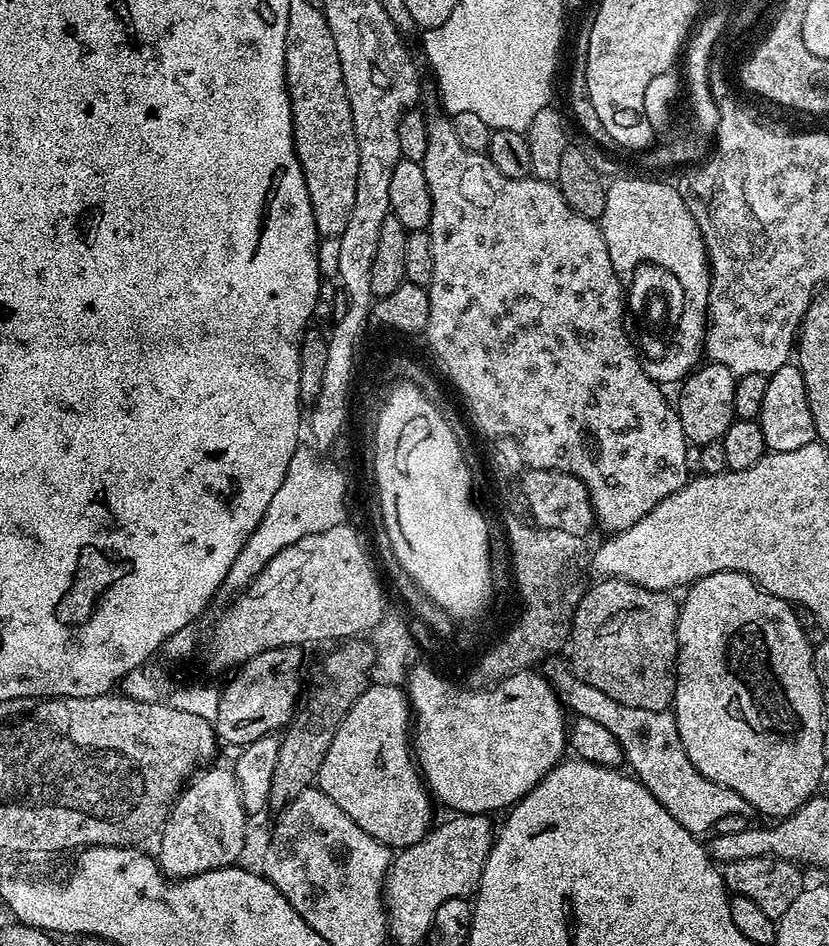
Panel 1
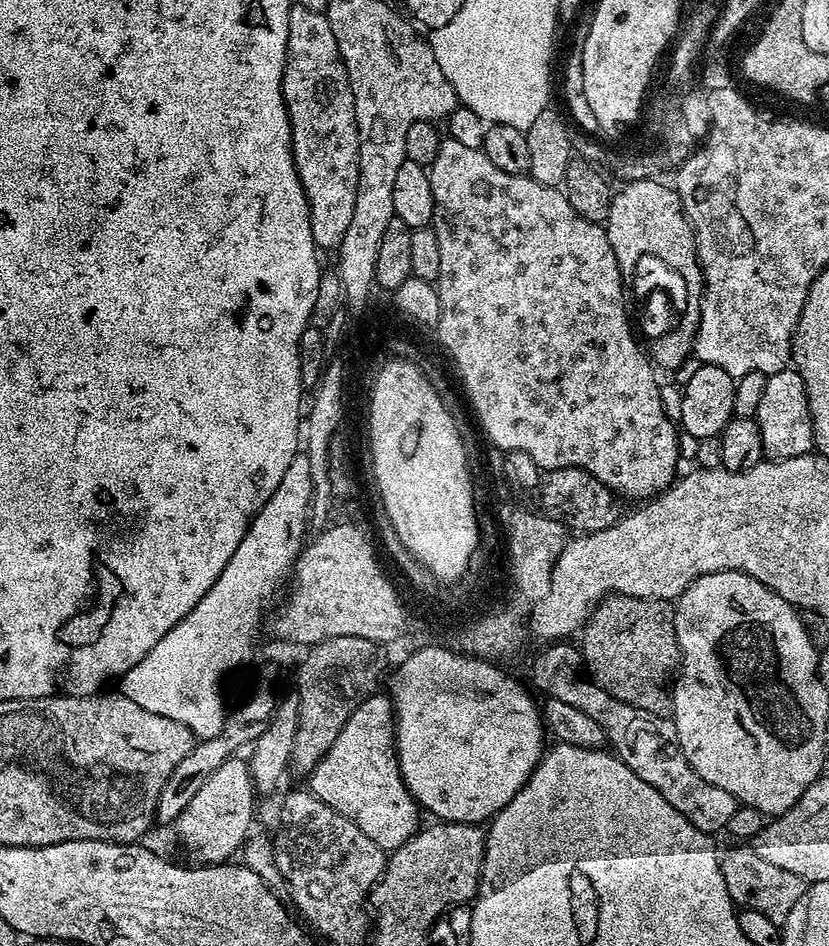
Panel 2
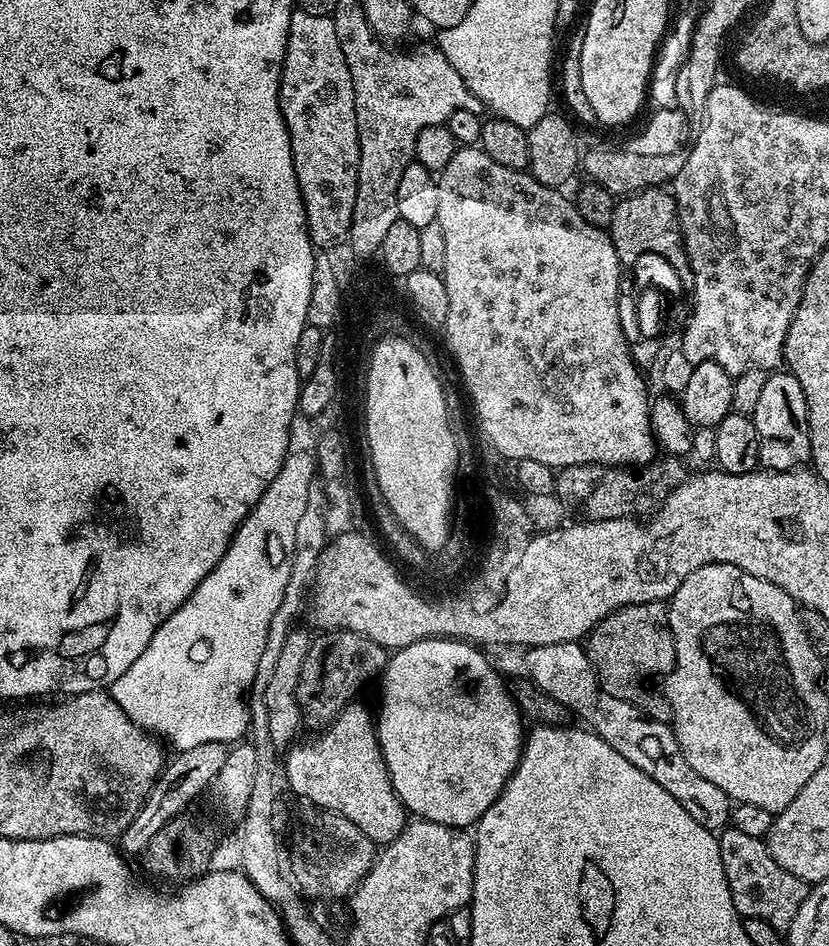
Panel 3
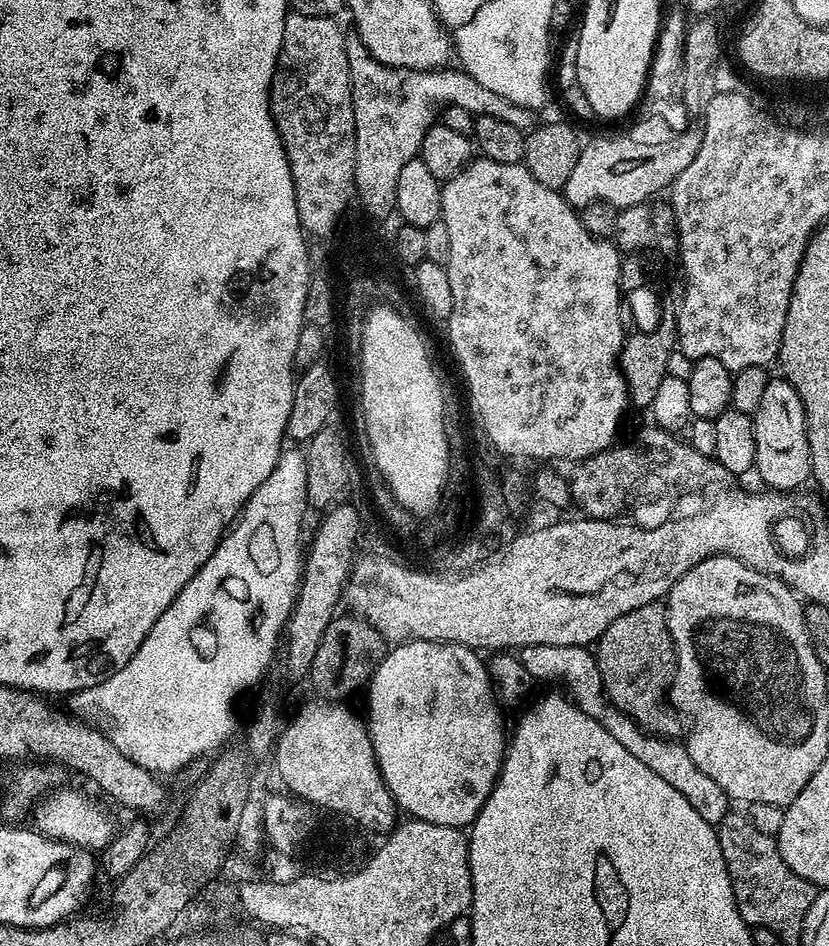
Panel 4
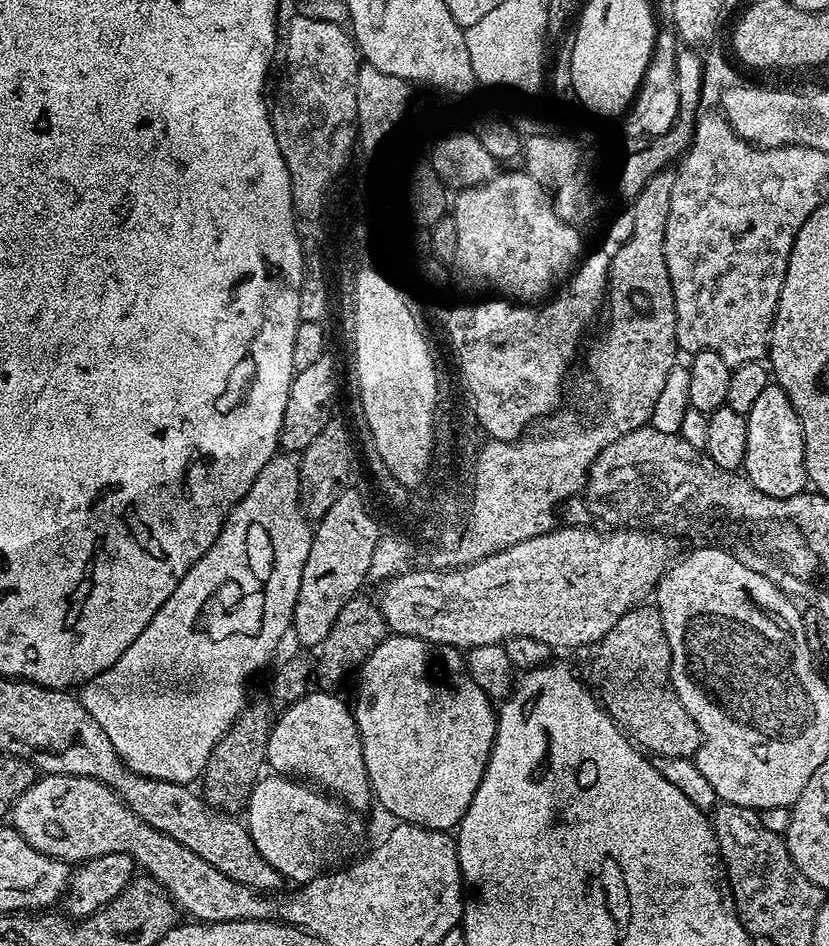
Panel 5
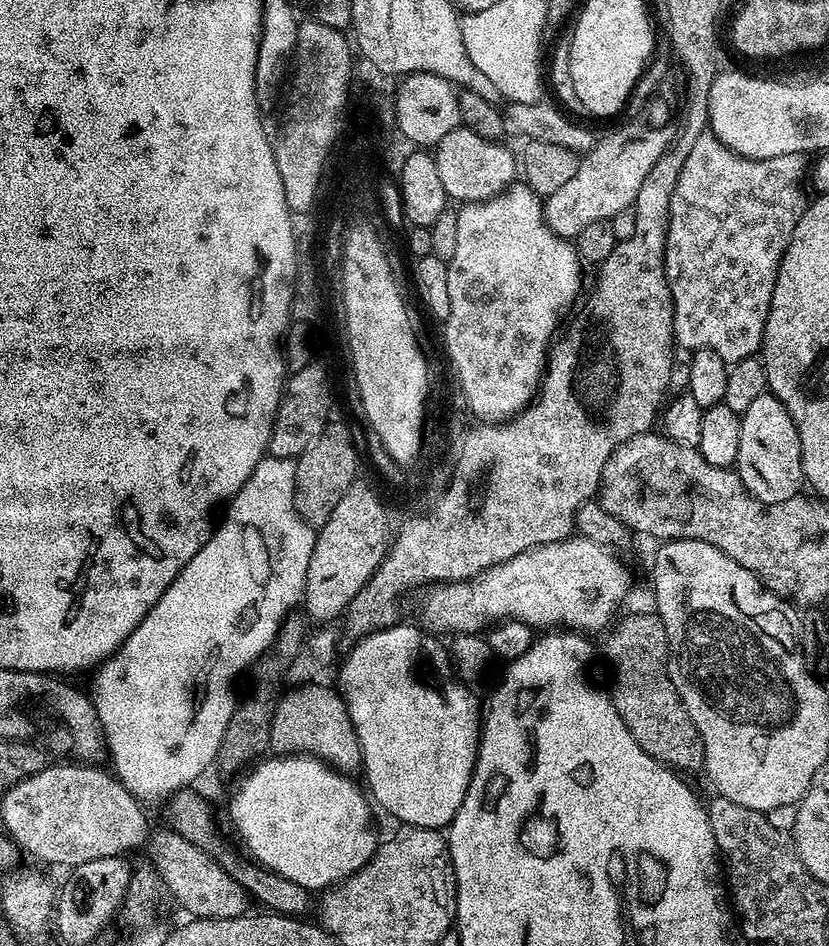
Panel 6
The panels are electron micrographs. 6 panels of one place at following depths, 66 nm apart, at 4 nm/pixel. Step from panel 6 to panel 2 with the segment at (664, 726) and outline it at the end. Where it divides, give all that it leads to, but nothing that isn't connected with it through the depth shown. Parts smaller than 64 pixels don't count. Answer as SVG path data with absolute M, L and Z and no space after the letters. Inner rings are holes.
M606 596L593 608L580 638L578 647L583 667L591 680L606 690L606 694L638 710L671 717L670 681L680 663L680 647L674 612L665 601Z

